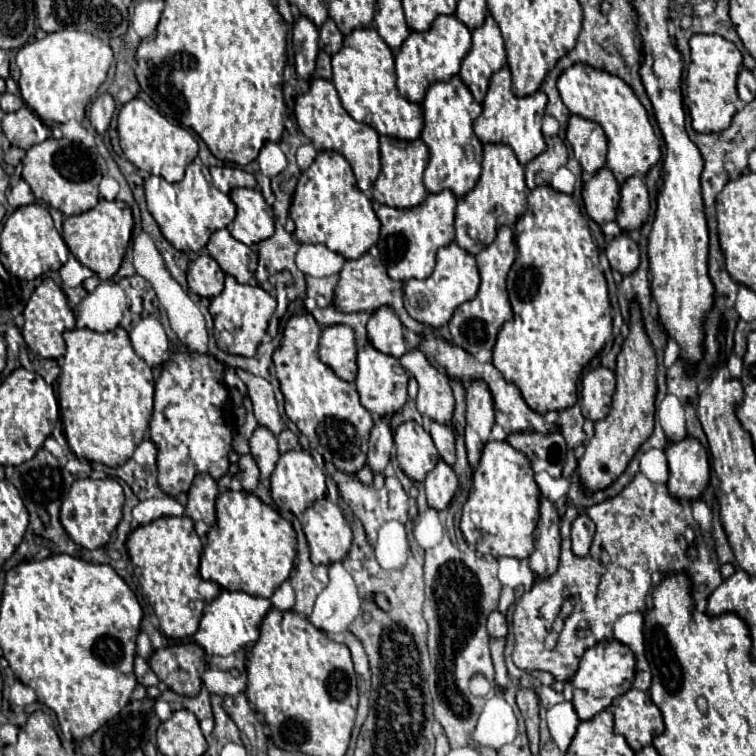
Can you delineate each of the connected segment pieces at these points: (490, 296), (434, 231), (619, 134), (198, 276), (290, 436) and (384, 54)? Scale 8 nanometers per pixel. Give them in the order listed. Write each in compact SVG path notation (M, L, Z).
M501 226L497 230L495 240L477 254L477 268L479 268L479 274L481 274L481 286L479 286L477 296L473 300L463 302L449 320L449 332L451 332L453 344L461 346L469 354L475 354L479 350L491 350L501 324L513 318L509 296L507 296L507 284L505 284L507 272L509 272L513 262L515 262L513 228Z
M441 190L429 194L419 206L413 208L391 208L383 204L377 210L377 218L381 220L381 238L377 242L377 248L393 280L427 278L433 272L437 250L455 240L453 228L455 206L457 206L455 194L451 190Z
M577 62L563 70L557 80L557 88L563 98L563 104L569 108L571 114L593 120L605 130L609 142L607 168L615 174L619 182L625 180L625 176L645 176L649 168L659 162L659 138L655 136L655 130L649 122L649 116L645 114L643 104L625 80L605 70Z
M199 254L187 270L187 282L189 288L205 298L219 296L223 290L225 274L221 272L219 264L209 254Z
M285 428L281 434L279 434L279 452L281 454L285 454L285 452L289 452L289 450L295 450L297 446L299 446L299 440L297 440L297 436L289 430L289 428Z
M369 28L353 30L343 38L343 48L333 54L333 84L339 92L343 108L357 120L375 128L379 134L399 140L415 140L423 128L423 112L415 102L405 100L397 90L393 68L393 50L379 32Z

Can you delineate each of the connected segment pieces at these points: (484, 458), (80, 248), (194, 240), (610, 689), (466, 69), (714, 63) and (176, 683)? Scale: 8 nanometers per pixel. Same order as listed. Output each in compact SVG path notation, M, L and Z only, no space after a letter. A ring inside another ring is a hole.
M487 442L479 460L479 466L473 472L473 490L467 496L467 502L463 504L463 516L459 522L459 528L467 540L467 544L475 546L477 552L483 556L511 556L511 558L527 558L531 556L533 548L533 530L537 526L537 496L539 496L539 486L533 478L531 462L517 452L513 446L507 442Z
M99 200L99 204L95 208L91 208L89 212L77 214L77 216L69 216L63 222L63 238L65 244L69 246L71 254L87 268L91 268L101 280L109 280L121 266L125 250L131 242L131 232L133 232L133 216L131 216L131 208L121 202L121 200Z
M192 162L187 166L185 178L177 184L165 182L161 176L149 176L145 180L147 208L159 224L167 242L181 252L201 252L211 234L227 228L235 218L235 204L223 192L211 184L209 169Z
M601 640L601 644L595 644L593 648L585 650L579 668L569 682L573 688L573 706L581 720L591 720L599 712L603 712L617 696L625 694L633 686L635 676L635 656L625 648L623 644L617 644L617 640Z
M489 14L485 22L473 30L471 50L463 58L459 76L467 84L475 100L481 102L485 98L491 74L505 64L507 64L505 42L501 38L497 22Z
M695 34L691 38L691 64L687 72L687 108L693 120L693 128L703 134L721 132L731 124L737 102L737 72L741 70L741 52L737 46L717 34Z
M195 642L165 646L149 658L153 672L173 692L181 696L197 696L201 688L201 672L207 668L203 648Z

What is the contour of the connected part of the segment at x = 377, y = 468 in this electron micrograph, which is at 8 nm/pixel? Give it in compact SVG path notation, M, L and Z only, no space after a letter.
M385 416L375 418L375 424L371 428L369 436L369 452L367 452L367 462L375 474L383 472L393 450L393 434L389 420Z

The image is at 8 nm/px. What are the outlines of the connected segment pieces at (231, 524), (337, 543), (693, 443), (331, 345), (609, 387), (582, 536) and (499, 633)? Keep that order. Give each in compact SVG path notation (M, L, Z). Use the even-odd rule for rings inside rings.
M223 492L217 496L217 522L207 534L199 574L225 590L243 590L251 596L271 598L289 578L295 560L295 530L269 504L251 492Z
M319 500L313 508L307 508L301 514L301 526L309 542L313 564L331 566L345 560L353 544L353 532L333 502Z
M693 436L669 442L665 456L669 462L669 492L677 498L699 498L709 482L709 458L701 442Z
M345 324L329 326L321 334L319 358L343 380L353 382L357 376L357 346L353 328Z
M597 366L583 376L581 386L583 386L583 390L581 390L583 416L593 422L605 418L611 410L615 374L605 366Z
M581 512L571 524L571 542L573 542L573 552L577 556L585 556L589 552L593 532L595 532L593 520L585 512Z
M497 610L491 612L491 616L487 620L487 632L491 638L505 638L505 634L507 634L507 620Z

